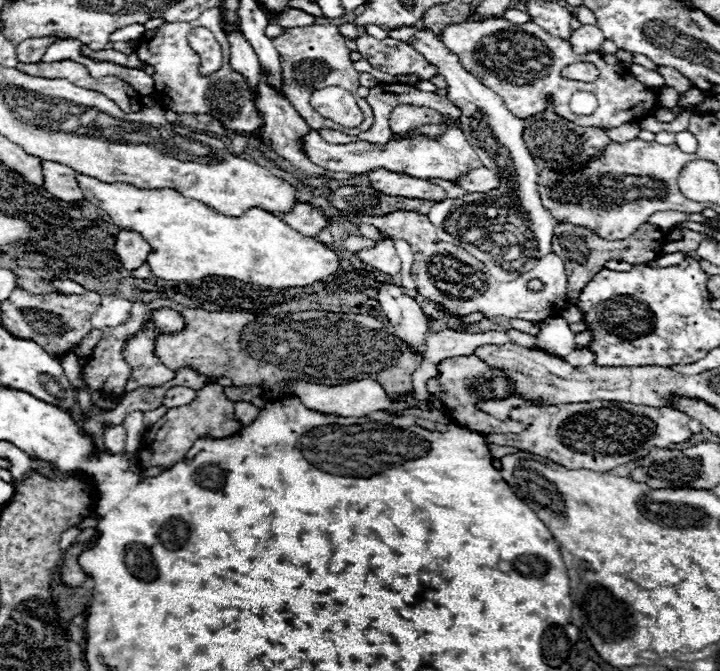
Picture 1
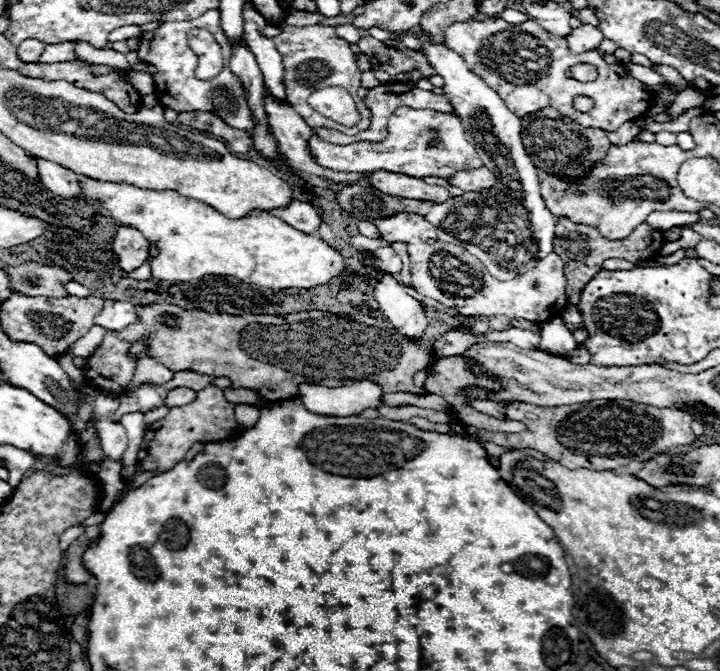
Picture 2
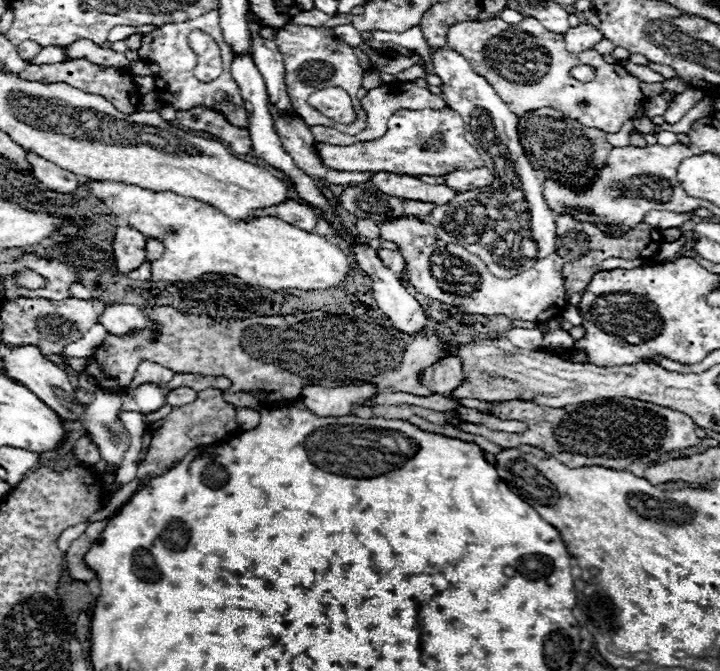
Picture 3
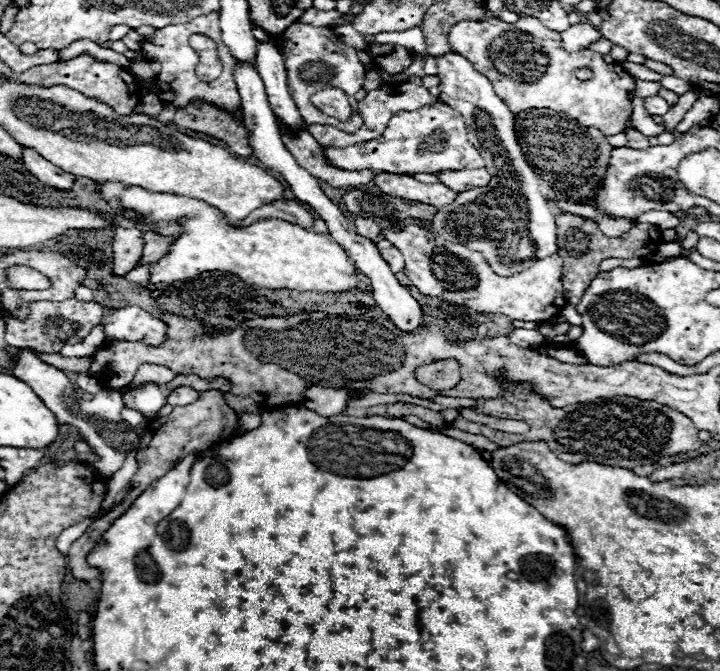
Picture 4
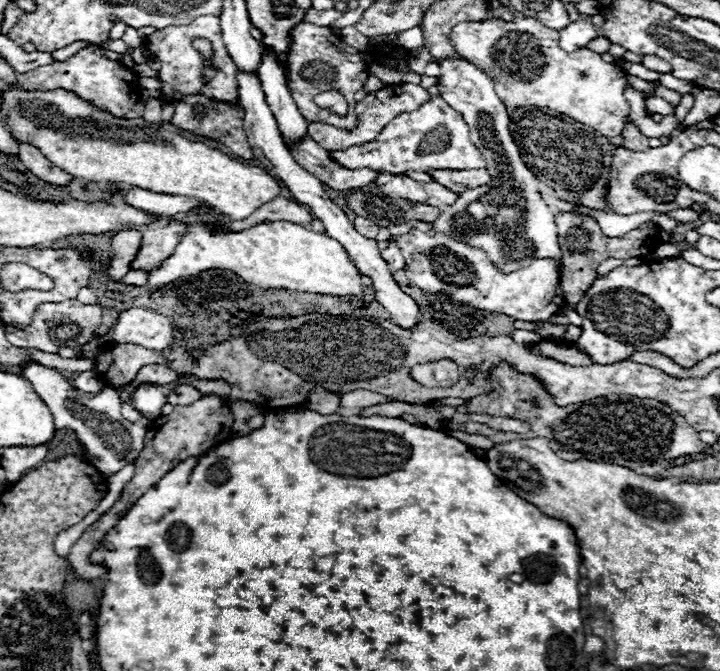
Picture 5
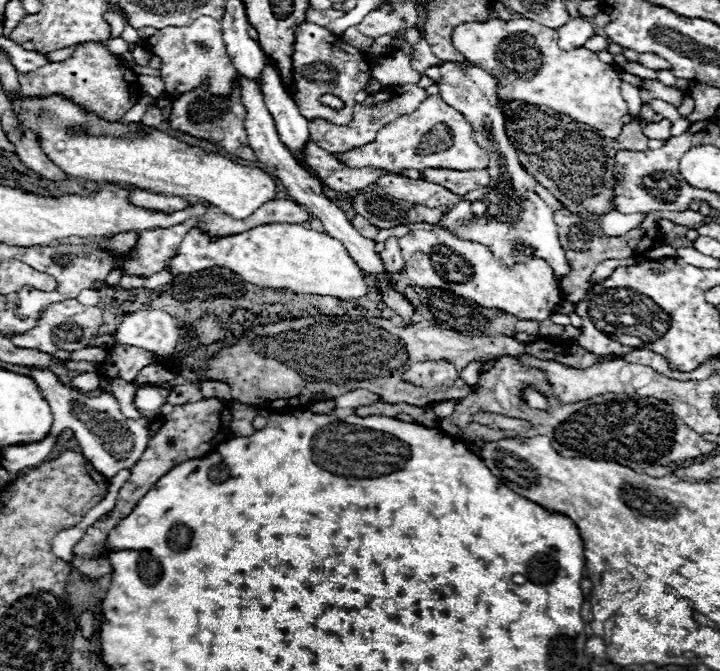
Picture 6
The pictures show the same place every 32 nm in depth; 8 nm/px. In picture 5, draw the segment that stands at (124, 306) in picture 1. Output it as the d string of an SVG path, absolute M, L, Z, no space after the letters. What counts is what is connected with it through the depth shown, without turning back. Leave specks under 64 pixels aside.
M142 308L122 310L106 336L116 342L142 344L144 348L162 350L172 340L172 322L166 314L148 312Z

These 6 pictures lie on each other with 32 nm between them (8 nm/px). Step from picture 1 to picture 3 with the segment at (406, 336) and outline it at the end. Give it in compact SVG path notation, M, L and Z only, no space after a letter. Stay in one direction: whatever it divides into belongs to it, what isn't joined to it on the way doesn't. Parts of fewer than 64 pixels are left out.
M354 246L354 252L360 262L360 268L372 278L372 290L374 290L374 300L378 302L378 308L386 314L386 318L394 324L394 328L400 332L408 332L410 336L420 334L426 328L426 316L424 316L424 310L418 304L418 300L406 292L406 288L400 284L400 280L394 276L394 272L384 268L384 264L380 262L380 258L376 256L374 250L370 250L368 246Z

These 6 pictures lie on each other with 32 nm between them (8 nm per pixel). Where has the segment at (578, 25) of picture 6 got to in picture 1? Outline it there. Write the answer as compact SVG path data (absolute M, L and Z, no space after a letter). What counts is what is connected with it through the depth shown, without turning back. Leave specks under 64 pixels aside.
M584 24L580 26L578 30L572 32L570 36L570 44L572 44L572 50L576 54L588 54L588 52L600 52L602 50L602 42L604 42L604 34L598 26L590 26L590 24Z

